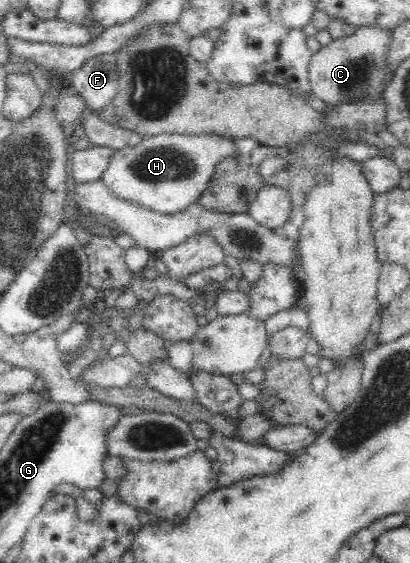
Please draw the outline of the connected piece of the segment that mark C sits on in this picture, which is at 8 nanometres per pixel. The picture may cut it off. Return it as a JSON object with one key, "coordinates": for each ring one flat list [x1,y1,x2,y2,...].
{"coordinates":[[362,26,357,27,352,36,342,36,322,45,318,52,313,53,307,66,309,88,314,96,333,105,346,99,364,100,368,93,377,95,384,90,390,80,385,76,385,54,391,34,375,26]]}

